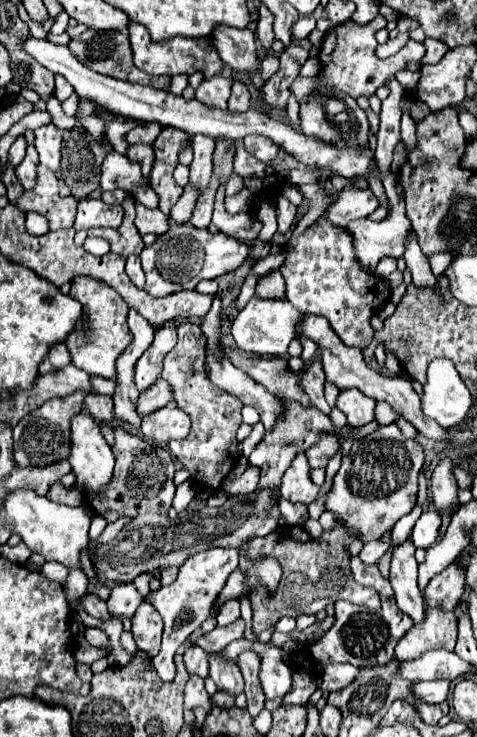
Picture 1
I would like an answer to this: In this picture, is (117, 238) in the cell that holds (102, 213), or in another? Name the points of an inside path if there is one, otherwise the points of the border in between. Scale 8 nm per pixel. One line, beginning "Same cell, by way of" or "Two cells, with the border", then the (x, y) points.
Two cells, with the border (87, 230), (96, 227), (101, 227), (102, 229), (119, 228), (124, 218), (124, 208), (122, 206)

